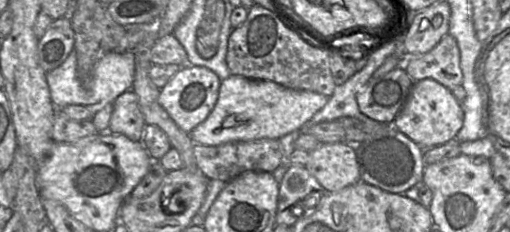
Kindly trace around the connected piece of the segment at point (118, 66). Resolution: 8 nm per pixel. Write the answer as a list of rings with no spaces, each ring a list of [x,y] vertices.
[[[71,52],[59,67],[46,72],[46,80],[52,103],[57,109],[62,109],[68,105],[112,104],[119,95],[132,90],[134,75],[134,52],[107,52],[98,57],[87,79],[79,79],[76,55]]]

